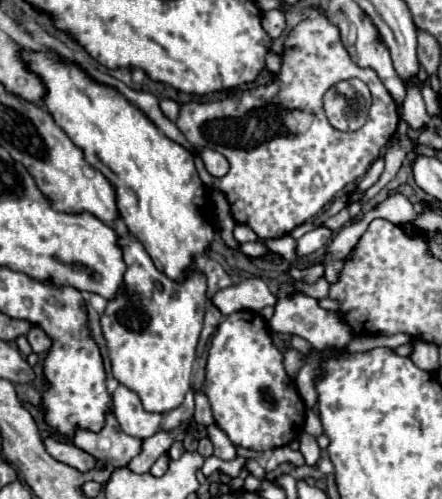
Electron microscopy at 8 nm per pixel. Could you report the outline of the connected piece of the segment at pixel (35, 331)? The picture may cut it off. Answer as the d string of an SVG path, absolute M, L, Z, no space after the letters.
M33 326L27 332L27 340L29 340L29 344L31 344L35 354L41 354L41 352L45 352L51 346L51 340L45 336L45 332L39 326Z

